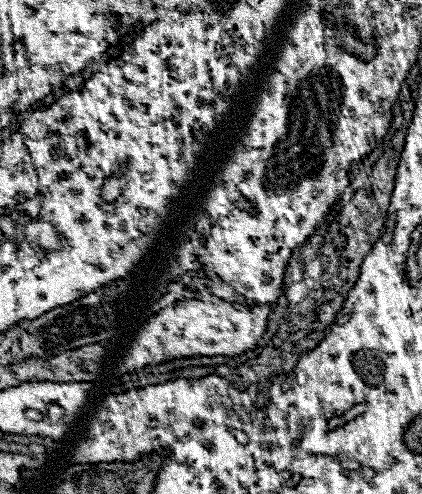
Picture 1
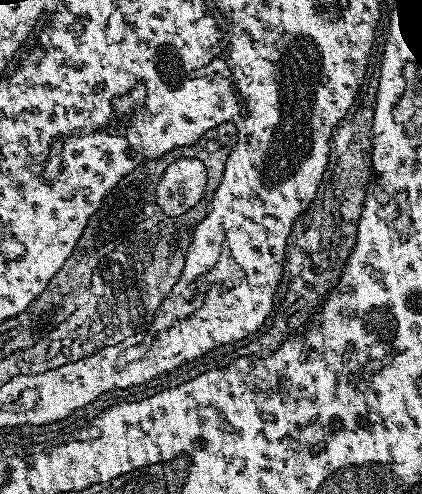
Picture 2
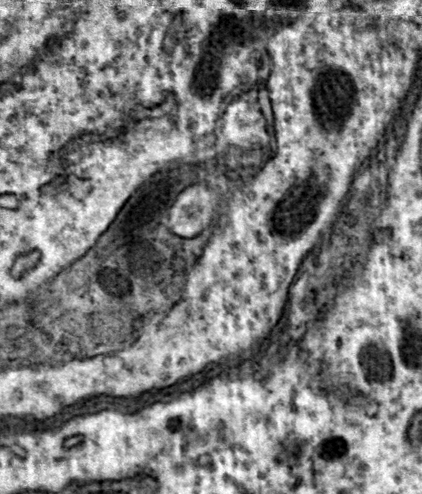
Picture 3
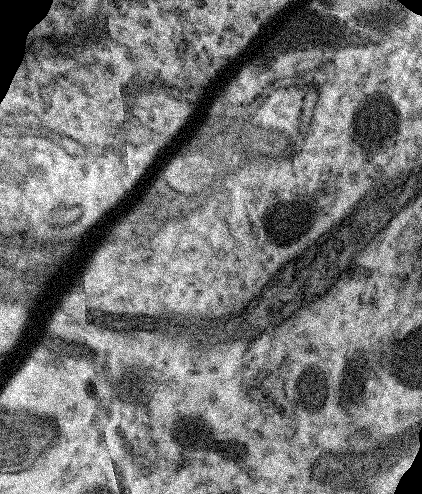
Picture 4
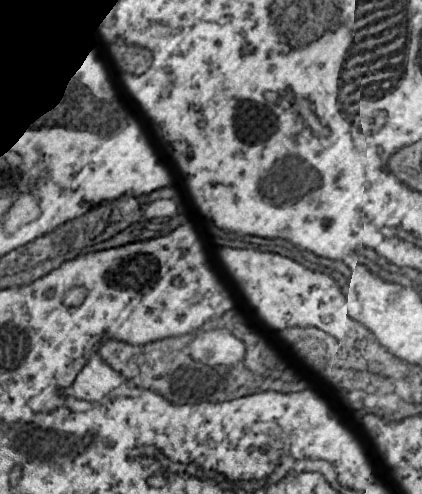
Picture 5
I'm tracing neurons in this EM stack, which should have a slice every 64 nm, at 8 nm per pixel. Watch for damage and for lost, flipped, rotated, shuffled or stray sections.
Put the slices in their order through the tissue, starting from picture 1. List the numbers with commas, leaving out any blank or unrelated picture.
1, 2, 3, 4, 5

